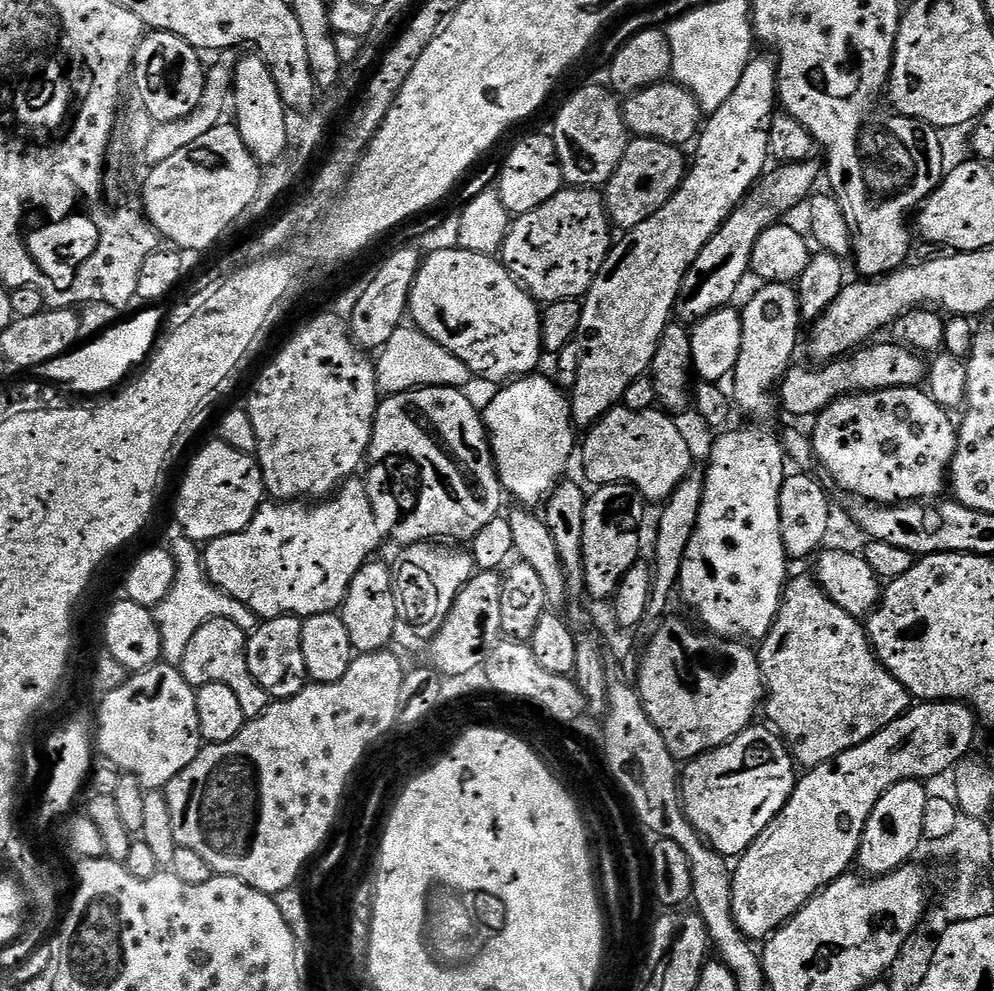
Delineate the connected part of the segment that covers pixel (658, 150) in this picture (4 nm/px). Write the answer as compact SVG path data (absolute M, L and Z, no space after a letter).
M654 138L629 139L622 162L618 162L614 174L602 188L604 209L617 229L627 230L646 222L650 214L658 214L658 210L670 202L686 171L686 160L684 164L684 156L680 152L683 151L677 145L658 142Z

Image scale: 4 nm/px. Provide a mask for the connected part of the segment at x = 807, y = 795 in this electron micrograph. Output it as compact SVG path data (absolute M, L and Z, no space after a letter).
M954 700L920 702L857 748L846 750L838 754L838 758L830 758L830 762L822 762L817 768L807 769L797 779L796 788L780 813L772 819L770 826L766 826L766 830L762 830L762 834L758 834L758 838L754 838L752 845L739 856L731 869L732 914L741 932L753 942L763 941L785 924L806 900L845 875L853 867L860 849L862 830L878 798L882 798L890 786L903 780L925 782L942 771L952 772L973 751L976 724L978 718L966 704Z

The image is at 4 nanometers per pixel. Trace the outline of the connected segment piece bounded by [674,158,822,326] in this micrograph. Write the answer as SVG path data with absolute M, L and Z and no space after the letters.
M816 158L780 164L774 168L760 177L744 203L728 215L724 225L716 231L714 238L710 238L710 242L706 242L706 246L702 246L698 258L694 258L694 262L688 267L674 309L675 319L679 323L685 326L697 324L702 318L706 318L706 314L717 312L733 303L732 299L735 298L744 275L749 275L754 242L760 237L762 230L781 223L787 217L784 216L787 212L794 211L800 203L803 205L813 195L812 187L815 186L816 179L819 176L821 179L822 176L822 164Z

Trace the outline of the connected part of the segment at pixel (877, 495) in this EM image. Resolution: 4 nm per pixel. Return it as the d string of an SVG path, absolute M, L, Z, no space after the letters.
M920 386L838 396L815 417L816 425L810 428L812 451L818 464L828 471L829 478L842 491L853 492L853 497L881 506L932 502L945 495L956 449L958 428L948 416L951 416L949 409L934 402L934 398Z

